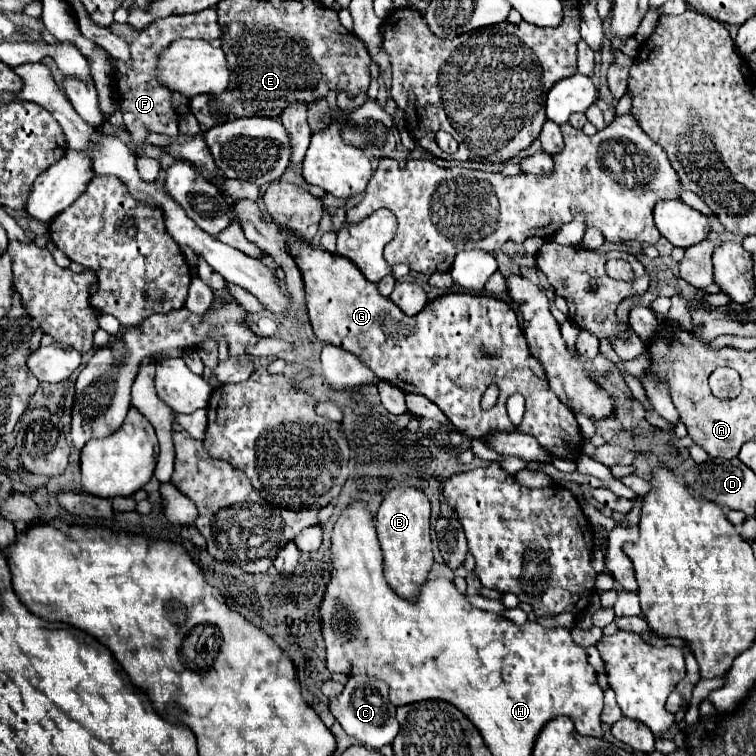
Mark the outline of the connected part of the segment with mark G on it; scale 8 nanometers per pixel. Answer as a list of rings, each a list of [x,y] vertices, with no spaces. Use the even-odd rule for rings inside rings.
[[[286,235],[286,245],[302,273],[310,323],[314,325],[314,333],[320,341],[344,347],[352,355],[360,357],[378,379],[392,383],[404,393],[422,393],[424,397],[432,399],[444,411],[448,421],[472,439],[482,439],[490,431],[520,431],[536,437],[536,441],[554,457],[564,457],[568,461],[580,459],[582,435],[576,417],[566,405],[560,403],[556,393],[548,391],[548,381],[544,377],[546,373],[538,359],[530,355],[528,343],[518,325],[518,317],[506,301],[486,295],[448,293],[430,301],[418,315],[408,317],[388,297],[382,297],[378,293],[378,287],[364,279],[360,269],[354,267],[354,263],[350,263],[348,259],[322,251],[320,247],[314,247],[306,241],[296,241],[296,237],[292,235]],[[494,383],[498,385],[496,405],[492,409],[480,409],[480,399],[484,391]],[[514,393],[520,393],[526,399],[526,413],[518,427],[512,425],[506,413],[506,399]]]

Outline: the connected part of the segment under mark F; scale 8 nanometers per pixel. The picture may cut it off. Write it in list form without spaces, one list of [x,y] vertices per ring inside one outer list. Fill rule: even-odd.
[[[204,9],[198,13],[190,13],[190,15],[172,15],[172,17],[152,23],[148,29],[144,29],[140,33],[130,29],[128,23],[124,23],[124,25],[114,23],[110,29],[118,37],[124,37],[130,43],[132,67],[122,61],[116,61],[116,59],[112,59],[112,63],[118,73],[118,97],[120,97],[120,111],[124,115],[124,125],[130,131],[132,141],[136,145],[136,152],[140,155],[148,133],[161,133],[168,136],[176,136],[179,133],[179,116],[174,113],[174,109],[170,105],[172,93],[156,81],[156,61],[158,61],[160,51],[166,49],[174,39],[180,39],[180,37],[206,39],[206,41],[220,39],[218,15],[214,9]]]

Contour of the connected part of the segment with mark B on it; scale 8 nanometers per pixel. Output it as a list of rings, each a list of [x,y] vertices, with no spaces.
[[[396,487],[392,489],[376,515],[376,533],[384,555],[384,577],[388,585],[408,601],[416,601],[420,585],[426,583],[432,569],[432,543],[430,543],[430,501],[420,489]]]

